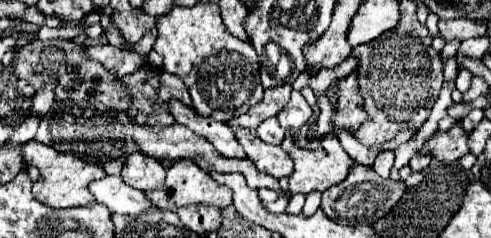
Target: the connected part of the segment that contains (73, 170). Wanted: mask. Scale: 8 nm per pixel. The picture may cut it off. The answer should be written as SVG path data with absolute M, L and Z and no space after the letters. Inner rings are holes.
M28 141L24 143L22 147L24 151L24 161L30 161L32 165L38 167L40 175L44 177L42 181L36 181L34 187L32 187L32 195L48 205L48 207L54 207L54 209L66 209L66 207L86 207L86 205L94 205L96 199L92 197L92 193L88 191L88 185L90 181L94 179L102 179L106 177L106 173L96 165L96 163L90 163L90 161L84 161L84 159L78 159L70 153L60 153L56 151L54 147L48 147L48 145L42 145L38 141Z

